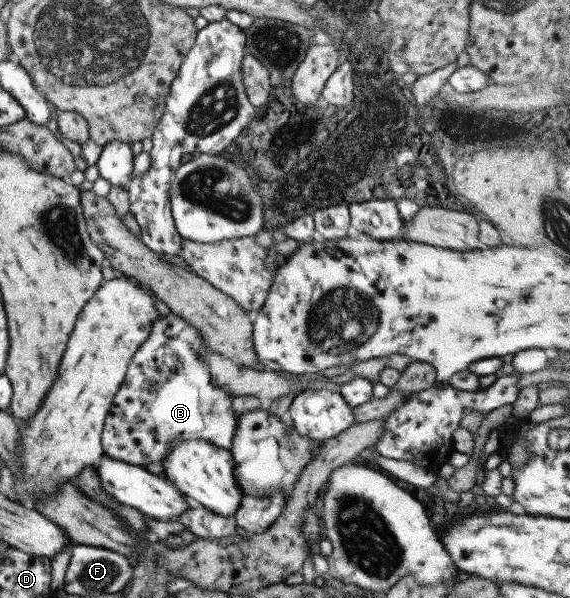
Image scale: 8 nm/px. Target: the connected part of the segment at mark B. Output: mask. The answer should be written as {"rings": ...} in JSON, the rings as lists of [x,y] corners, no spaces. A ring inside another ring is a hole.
{"rings":[[[171,312],[169,317],[161,317],[155,319],[151,326],[151,333],[149,337],[139,346],[139,349],[133,354],[130,364],[128,365],[125,379],[119,386],[117,393],[115,394],[110,413],[105,418],[103,435],[101,435],[101,444],[104,454],[109,458],[116,459],[118,461],[129,462],[135,466],[146,467],[150,463],[161,463],[163,459],[169,456],[171,450],[177,448],[177,444],[181,444],[181,441],[187,441],[191,439],[205,440],[213,444],[215,447],[223,448],[225,450],[231,450],[231,441],[233,441],[233,434],[238,426],[238,416],[235,411],[231,408],[231,403],[236,395],[233,395],[229,390],[224,387],[217,387],[212,384],[209,367],[204,362],[204,347],[206,343],[200,334],[200,331],[193,327],[188,321],[183,318],[175,317],[174,313]]]}

